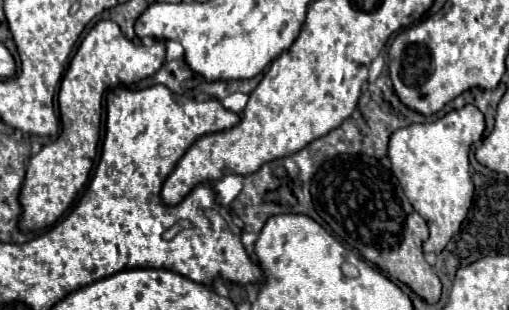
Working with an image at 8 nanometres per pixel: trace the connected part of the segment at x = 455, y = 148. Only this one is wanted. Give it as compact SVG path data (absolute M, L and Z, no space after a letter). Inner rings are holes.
M465 105L463 109L455 109L433 123L413 123L397 129L389 137L387 155L391 159L391 169L413 209L429 225L429 239L423 243L425 253L441 253L467 217L473 201L473 181L469 175L467 155L471 143L481 139L483 129L483 113L475 105Z

